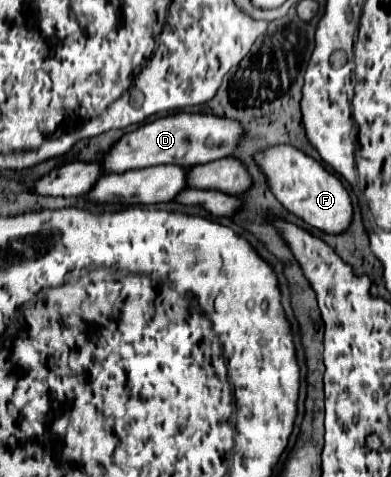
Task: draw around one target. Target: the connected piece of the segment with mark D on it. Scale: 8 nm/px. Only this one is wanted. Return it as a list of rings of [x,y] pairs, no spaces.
[[[177,113],[177,115],[161,117],[141,125],[137,131],[123,135],[111,147],[111,151],[101,159],[103,171],[125,173],[131,169],[145,169],[145,167],[167,165],[167,163],[181,165],[181,167],[211,163],[227,155],[231,157],[243,135],[245,135],[243,125],[227,117],[215,117],[215,115],[203,115],[203,113]]]

